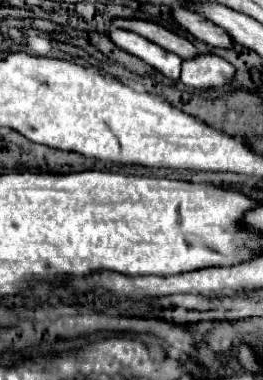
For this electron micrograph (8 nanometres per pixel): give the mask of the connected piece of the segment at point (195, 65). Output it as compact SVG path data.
M201 51L191 59L183 59L181 81L191 89L219 87L231 81L235 67L213 51Z

